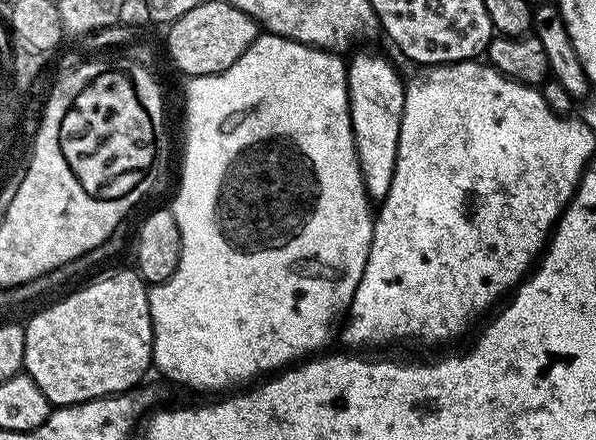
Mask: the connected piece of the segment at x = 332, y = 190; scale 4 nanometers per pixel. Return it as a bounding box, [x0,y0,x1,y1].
[149,32,375,390]

